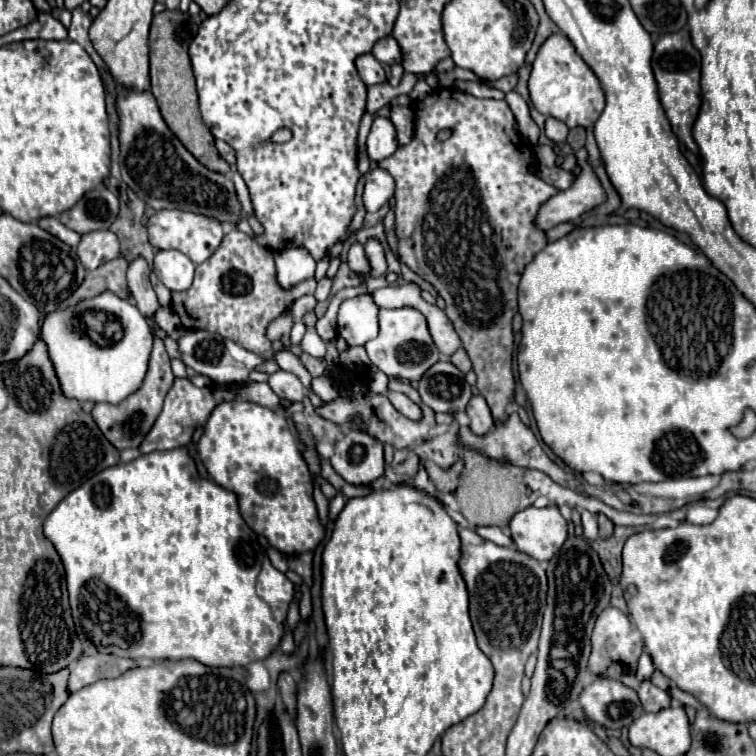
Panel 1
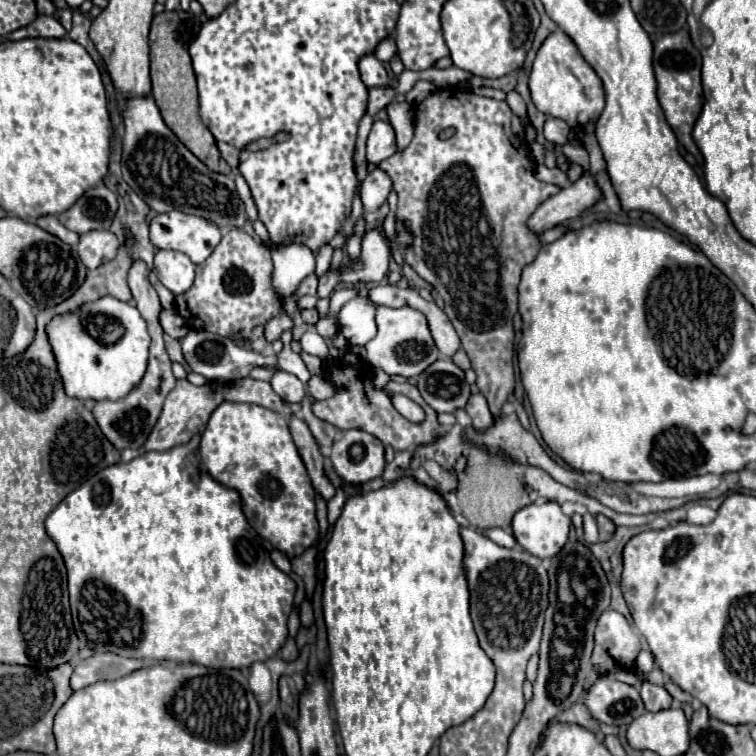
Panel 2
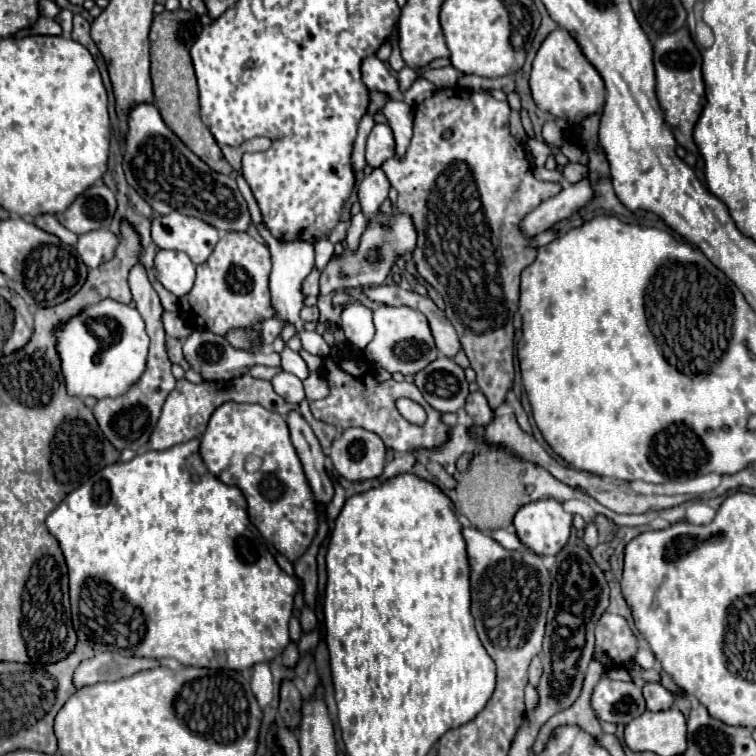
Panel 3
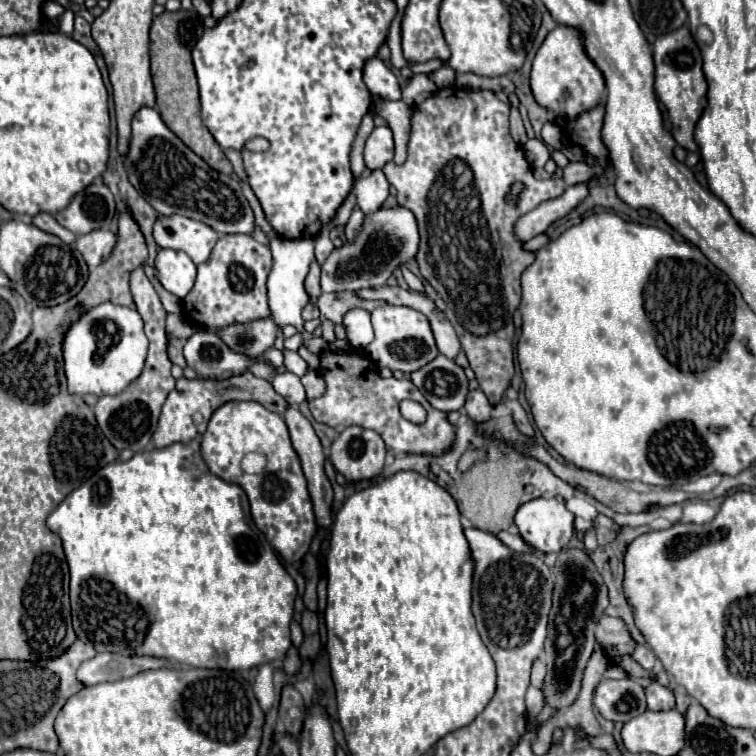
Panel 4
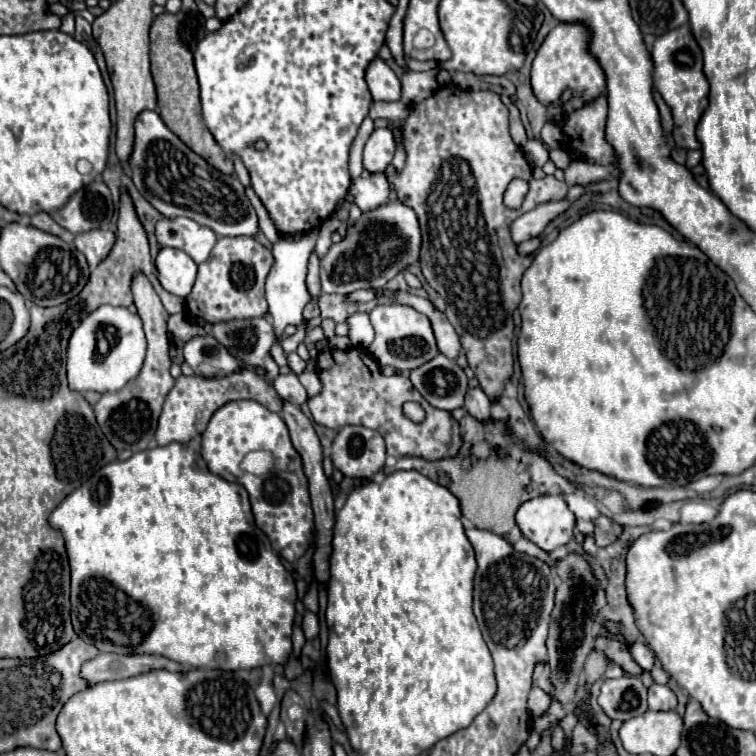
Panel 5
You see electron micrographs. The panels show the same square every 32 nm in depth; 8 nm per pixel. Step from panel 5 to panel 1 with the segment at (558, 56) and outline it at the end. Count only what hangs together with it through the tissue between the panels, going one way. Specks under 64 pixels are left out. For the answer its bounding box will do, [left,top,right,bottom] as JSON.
[528,32,604,128]

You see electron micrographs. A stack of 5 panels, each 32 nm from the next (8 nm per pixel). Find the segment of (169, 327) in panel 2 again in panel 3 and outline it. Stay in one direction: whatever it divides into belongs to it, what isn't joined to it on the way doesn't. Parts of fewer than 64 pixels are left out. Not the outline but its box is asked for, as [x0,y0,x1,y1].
[164,312,192,338]

